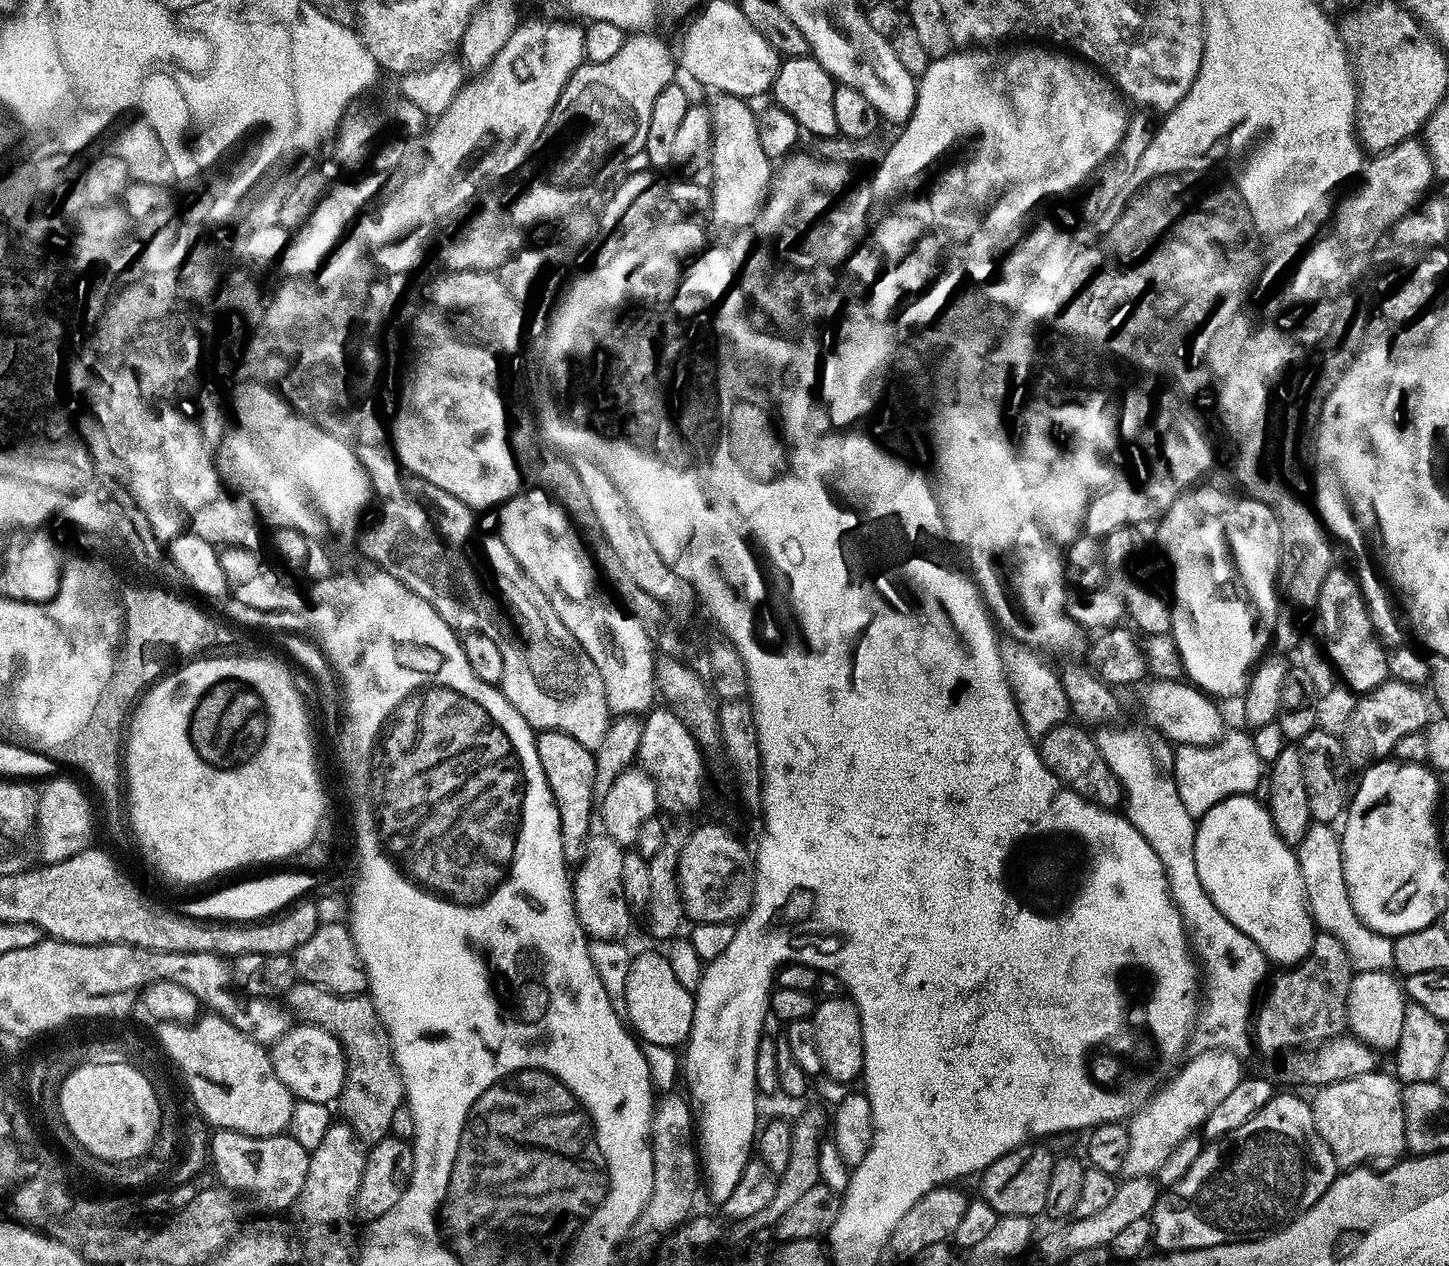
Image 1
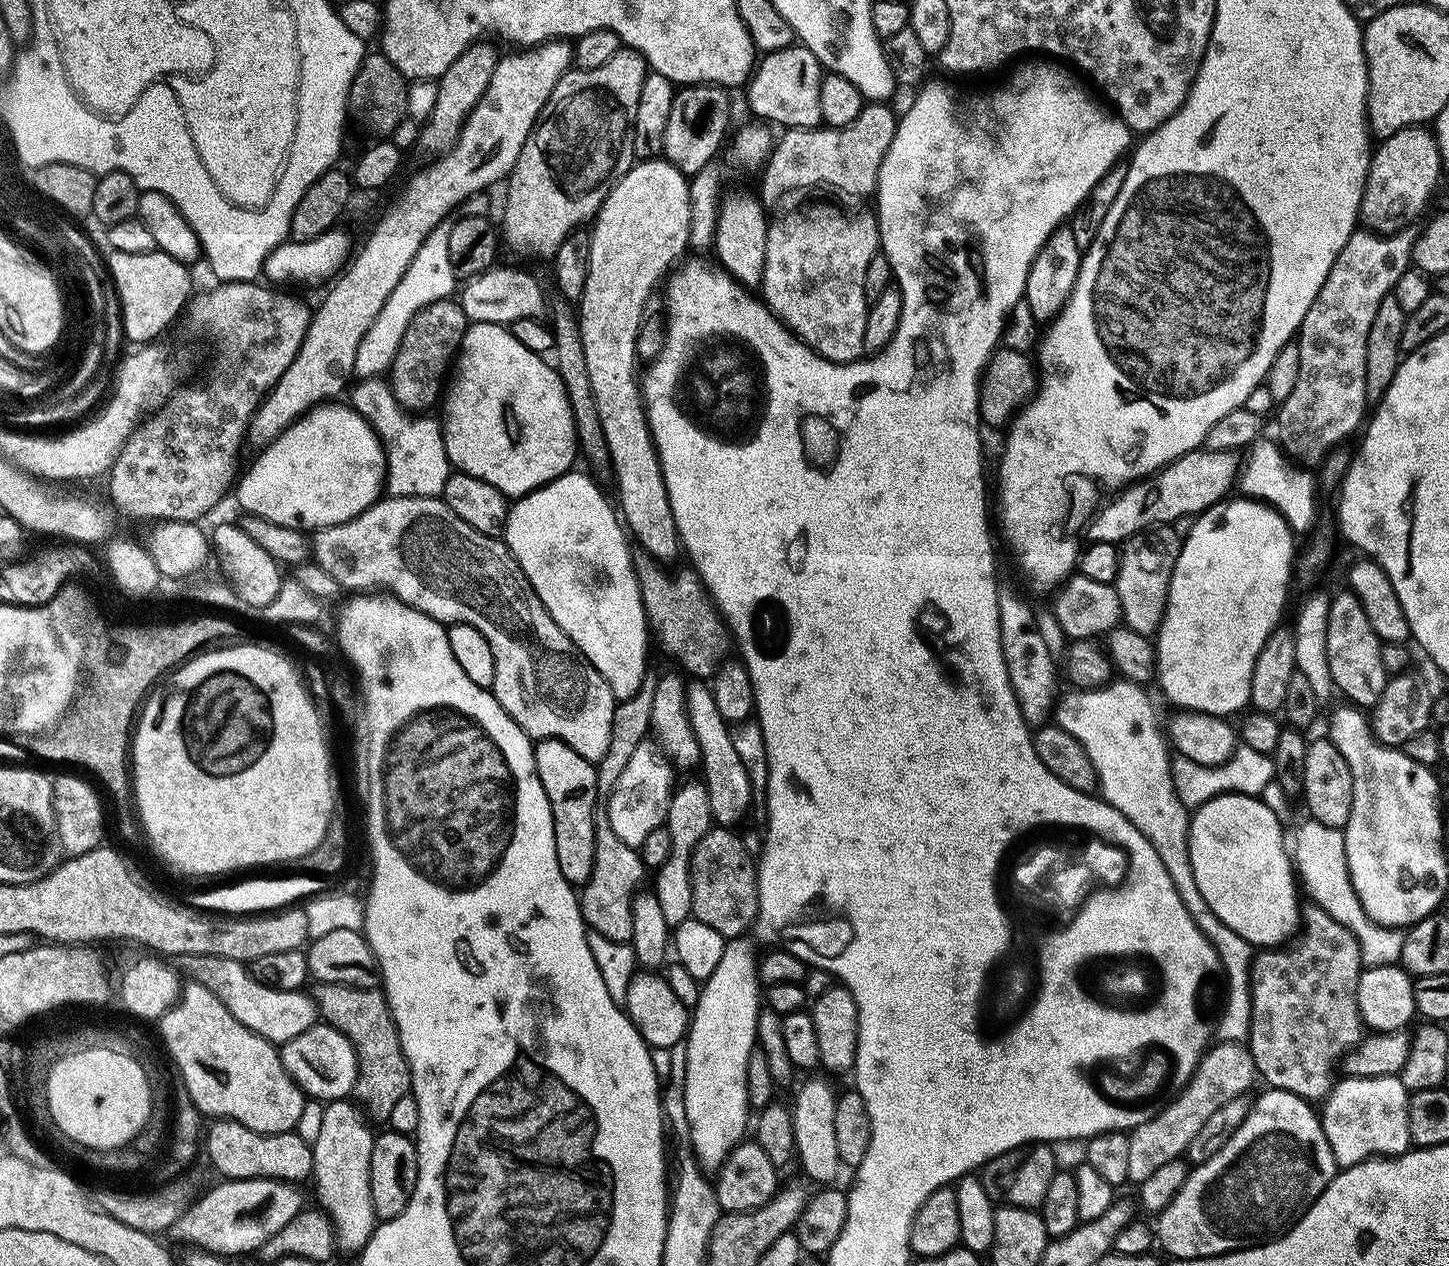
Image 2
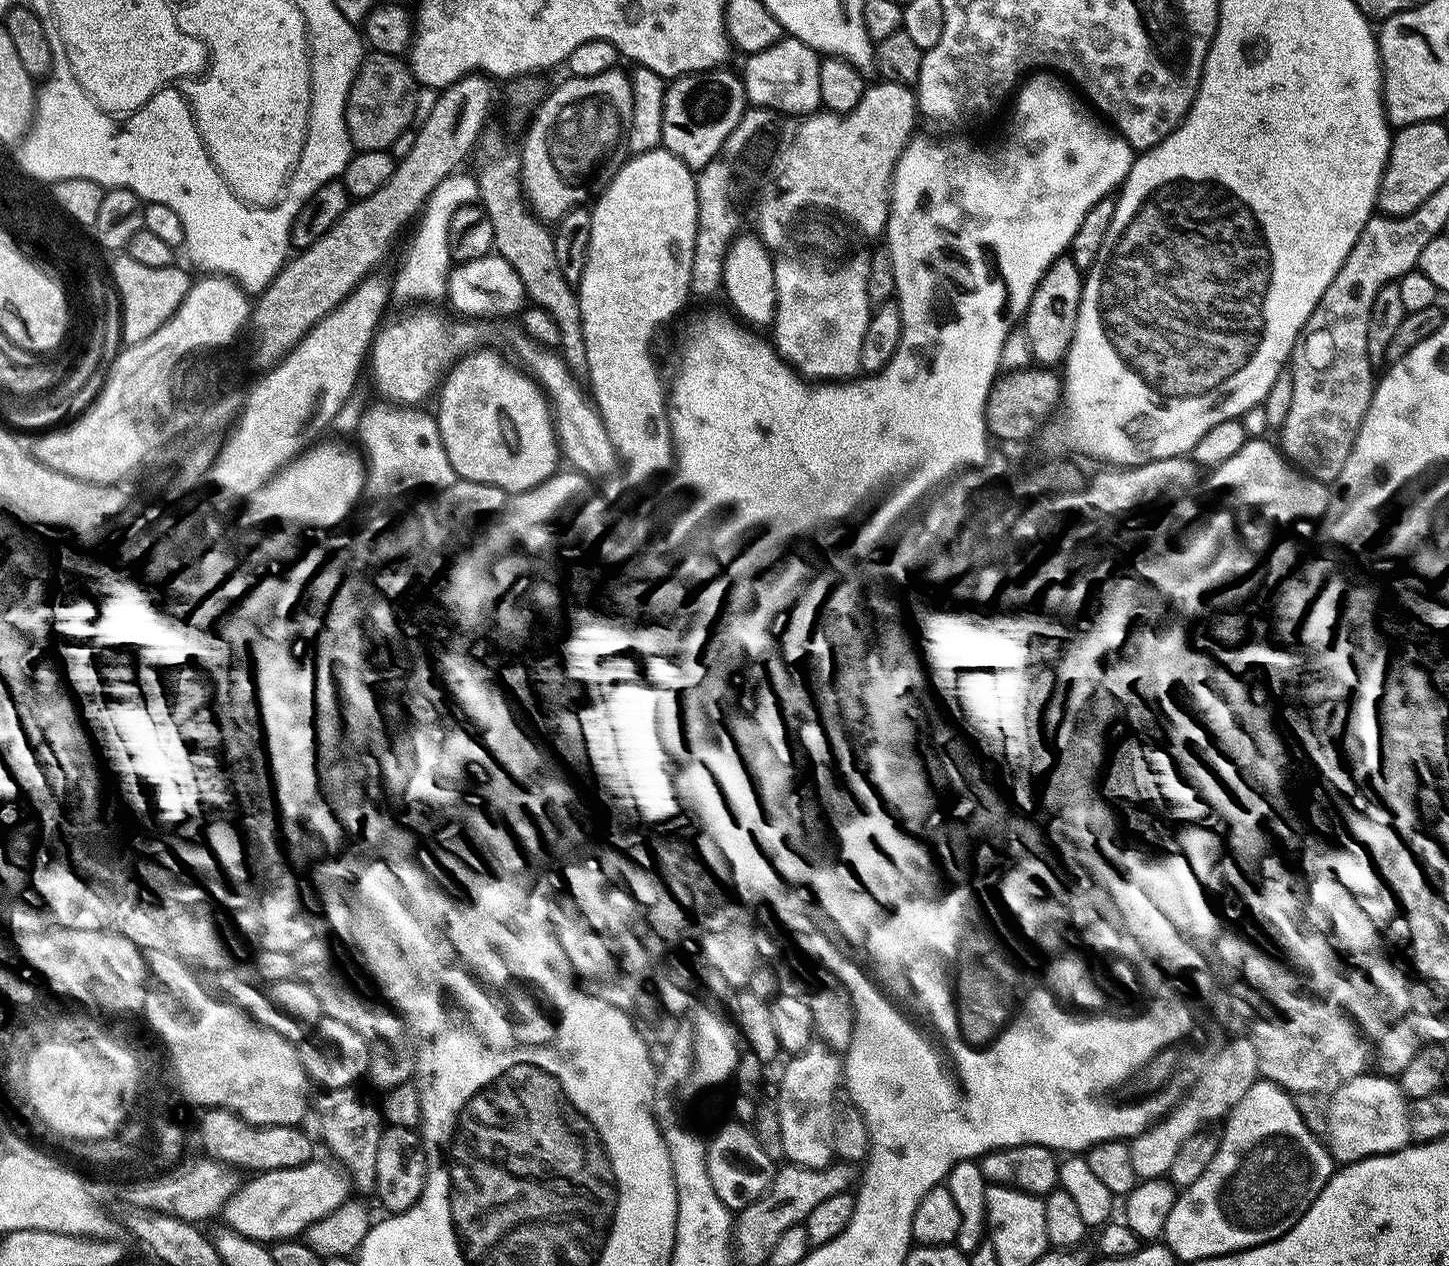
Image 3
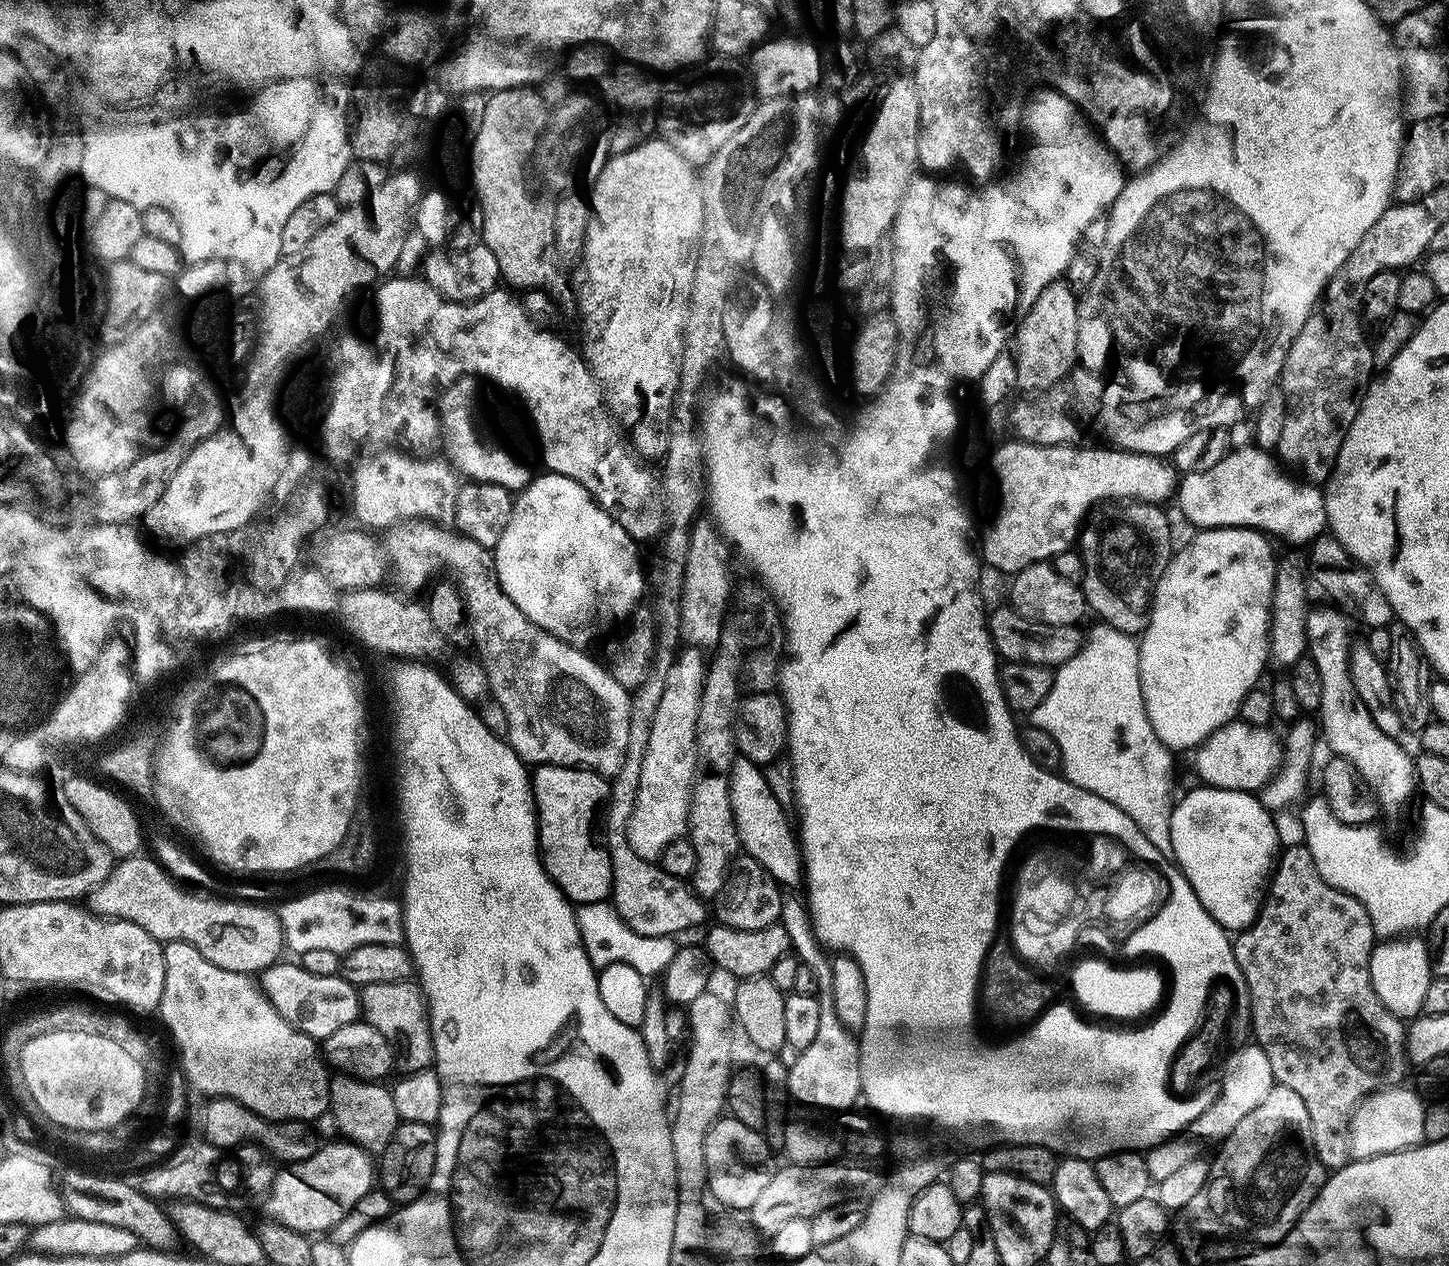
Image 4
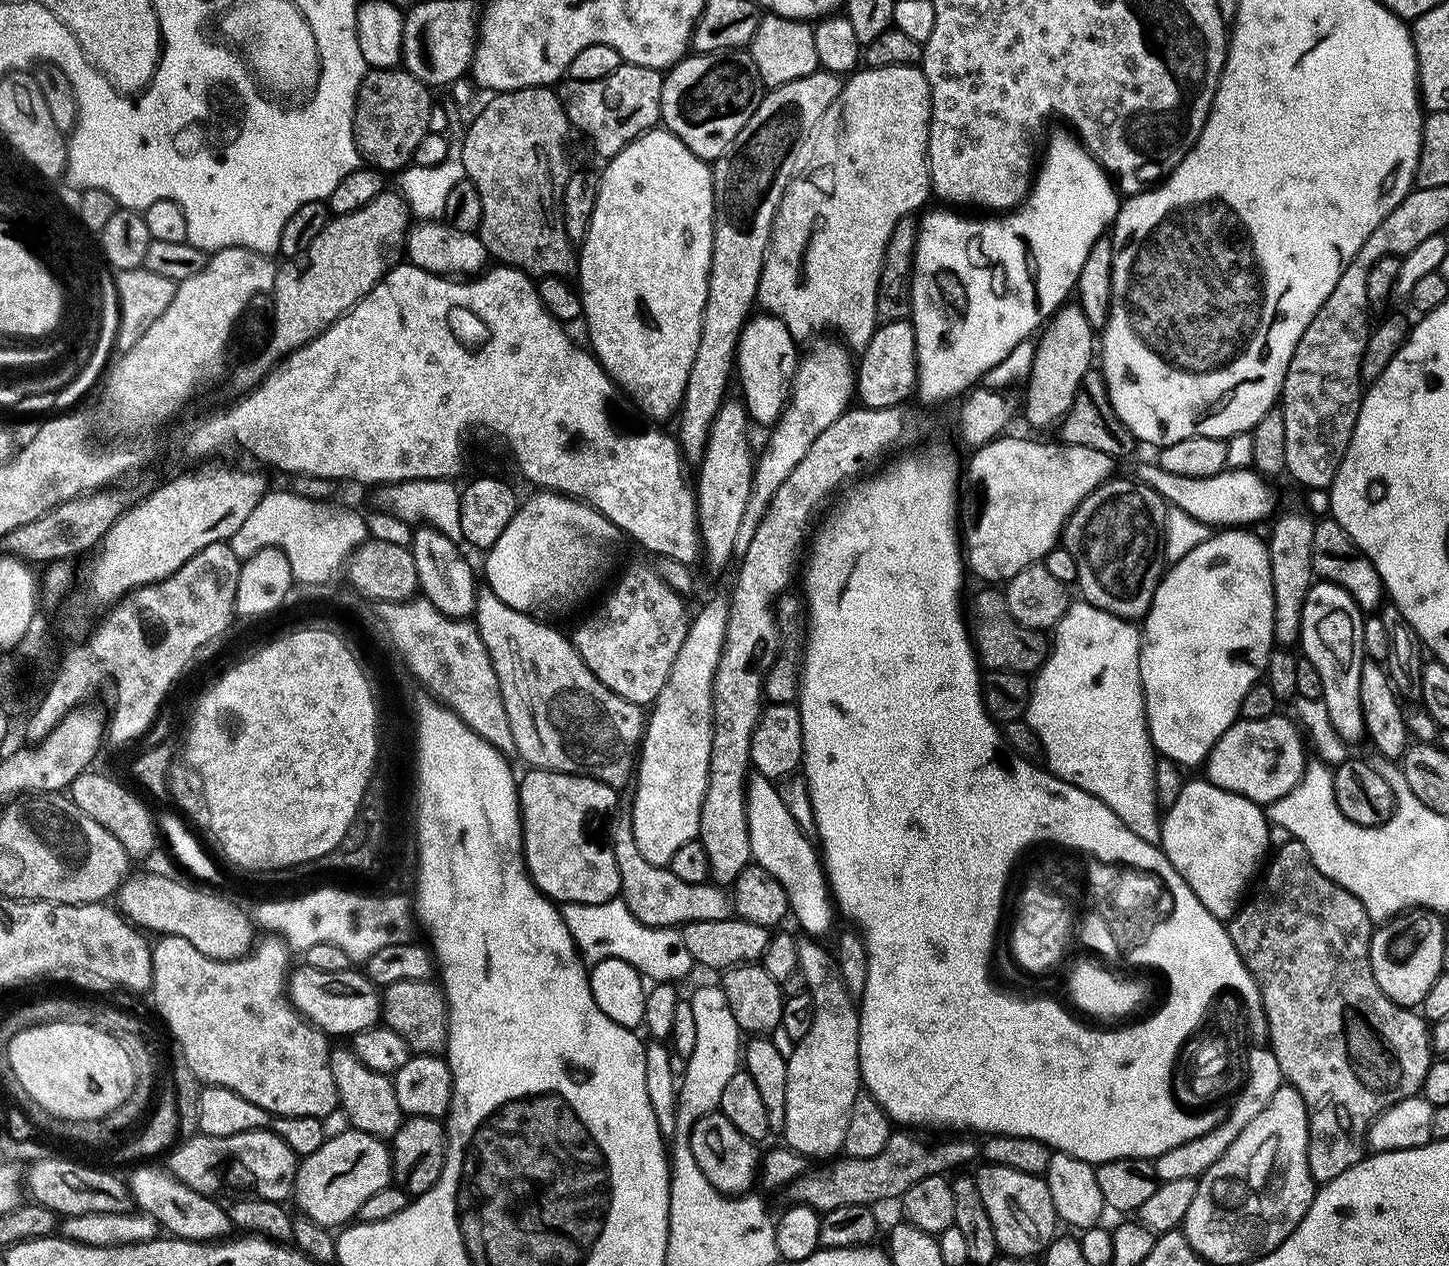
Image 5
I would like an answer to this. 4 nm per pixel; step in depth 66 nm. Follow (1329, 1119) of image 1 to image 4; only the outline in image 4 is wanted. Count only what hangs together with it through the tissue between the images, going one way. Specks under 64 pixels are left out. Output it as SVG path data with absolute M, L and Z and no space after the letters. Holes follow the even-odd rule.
M1408 1086L1385 1088L1383 1092L1375 1092L1356 1108L1352 1115L1350 1130L1348 1131L1348 1151L1353 1161L1373 1160L1379 1156L1389 1156L1399 1152L1407 1152L1410 1148L1421 1147L1425 1143L1426 1118L1428 1108L1426 1101L1419 1091L1408 1089Z

